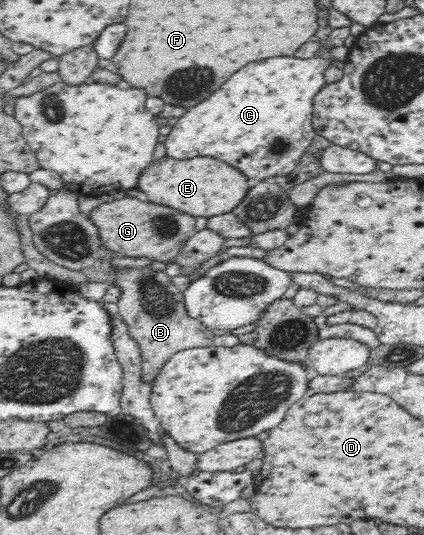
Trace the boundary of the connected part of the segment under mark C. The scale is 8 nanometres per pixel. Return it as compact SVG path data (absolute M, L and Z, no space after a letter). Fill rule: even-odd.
M264 59L248 63L230 81L226 81L206 101L190 107L171 127L166 136L166 157L172 159L194 159L194 157L216 157L232 167L244 171L251 182L272 180L276 175L288 175L298 169L301 157L313 142L317 133L311 124L313 99L324 87L322 75L330 65L326 59Z

